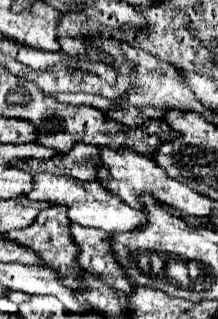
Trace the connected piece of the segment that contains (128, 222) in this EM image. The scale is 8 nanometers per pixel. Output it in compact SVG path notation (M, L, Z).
M40 171L34 175L34 191L28 193L30 199L38 201L50 201L56 205L66 205L68 207L68 217L74 223L86 225L86 227L96 227L106 233L128 233L128 231L140 231L146 227L148 215L142 211L136 211L128 207L122 199L118 199L112 193L106 193L100 185L90 185L90 183L80 183L70 177L62 175L52 175L48 171Z

